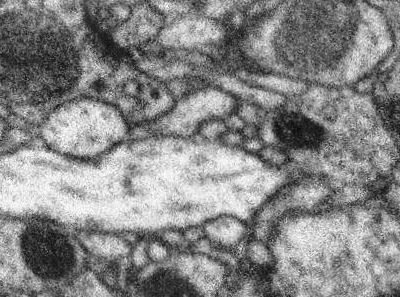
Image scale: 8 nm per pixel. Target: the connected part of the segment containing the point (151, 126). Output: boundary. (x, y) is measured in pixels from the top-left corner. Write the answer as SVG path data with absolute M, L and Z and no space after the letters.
M207 85L201 86L198 90L192 87L191 91L187 92L181 99L176 100L175 105L169 111L166 111L155 119L130 128L125 140L149 139L159 136L189 138L199 131L199 127L205 121L209 121L209 119L221 119L221 121L227 119L229 115L236 113L237 106L238 99L219 87Z

